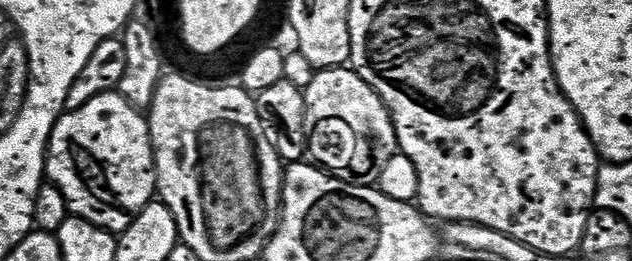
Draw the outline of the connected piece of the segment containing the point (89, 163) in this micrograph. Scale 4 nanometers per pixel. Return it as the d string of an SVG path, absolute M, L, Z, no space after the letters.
M118 91L106 92L72 112L64 111L55 123L51 140L47 144L45 176L50 183L65 194L67 211L80 216L93 226L101 226L106 232L122 234L129 230L135 216L145 205L156 199L155 151L151 145L151 126L148 117L129 103Z

